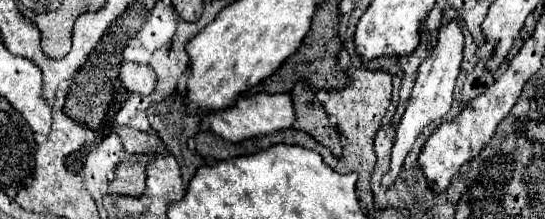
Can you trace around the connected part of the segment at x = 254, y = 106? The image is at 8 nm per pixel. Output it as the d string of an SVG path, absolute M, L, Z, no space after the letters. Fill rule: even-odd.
M257 93L253 97L239 97L237 103L231 109L219 111L219 113L209 113L209 123L211 123L211 131L221 135L225 141L245 141L251 137L259 137L259 135L269 135L281 129L289 129L295 121L295 111L293 111L293 99L287 93Z

